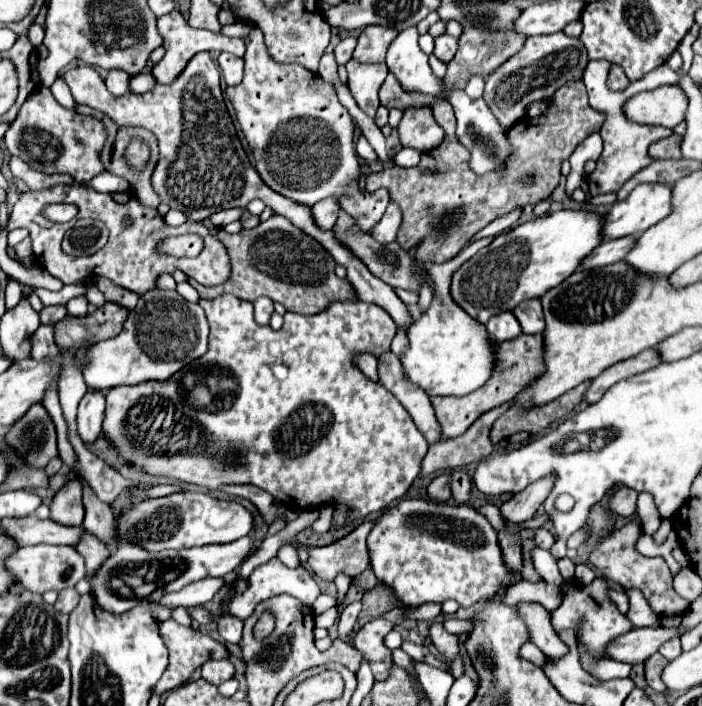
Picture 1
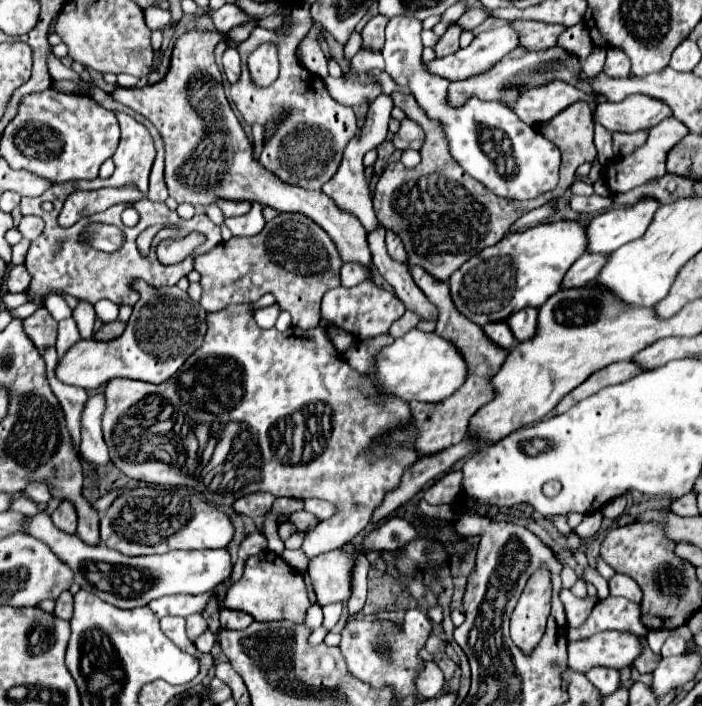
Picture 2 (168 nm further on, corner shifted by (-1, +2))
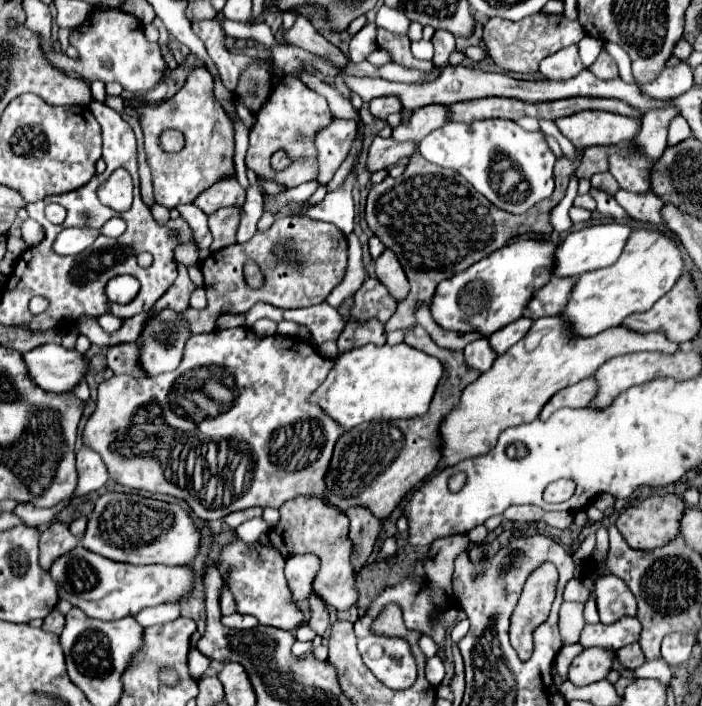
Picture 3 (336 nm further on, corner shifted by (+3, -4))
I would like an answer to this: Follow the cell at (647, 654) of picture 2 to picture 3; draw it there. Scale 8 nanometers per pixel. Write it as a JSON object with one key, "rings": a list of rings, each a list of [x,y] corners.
{"rings":[[[631,643],[631,645],[623,647],[623,649],[619,649],[617,651],[617,659],[619,659],[619,663],[623,667],[627,667],[631,671],[635,671],[639,665],[645,663],[645,655],[643,655],[639,643]]]}

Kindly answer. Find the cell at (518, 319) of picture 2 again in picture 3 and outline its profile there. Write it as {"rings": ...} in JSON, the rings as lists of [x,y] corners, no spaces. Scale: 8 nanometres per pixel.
{"rings":[[[519,317],[517,321],[509,323],[507,327],[495,331],[495,335],[489,337],[489,343],[491,343],[491,347],[501,355],[501,353],[505,353],[511,345],[515,345],[517,341],[521,341],[521,339],[525,337],[525,333],[529,331],[531,325],[533,325],[531,319],[527,319],[527,317]]]}

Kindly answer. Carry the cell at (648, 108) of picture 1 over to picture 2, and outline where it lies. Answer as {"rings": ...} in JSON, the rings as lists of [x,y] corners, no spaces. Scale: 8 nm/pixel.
{"rings":[[[635,95],[621,103],[599,103],[593,111],[593,121],[603,125],[607,131],[635,133],[655,127],[659,121],[671,115],[671,109],[661,101],[651,101],[649,97]]]}

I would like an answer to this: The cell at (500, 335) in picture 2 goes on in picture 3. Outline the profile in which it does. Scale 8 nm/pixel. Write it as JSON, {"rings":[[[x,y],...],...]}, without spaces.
{"rings":[[[479,337],[475,341],[471,341],[467,347],[465,347],[465,361],[469,367],[477,369],[477,371],[487,371],[493,361],[497,357],[497,351],[491,347],[489,339],[487,337]]]}

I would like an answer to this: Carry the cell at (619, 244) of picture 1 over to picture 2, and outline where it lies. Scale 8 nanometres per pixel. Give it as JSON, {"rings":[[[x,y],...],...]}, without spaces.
{"rings":[[[583,253],[575,265],[569,267],[567,275],[561,281],[561,289],[579,289],[585,287],[589,281],[595,279],[595,273],[599,273],[599,269],[603,267],[603,261],[607,261],[607,257],[591,257],[591,253]]]}

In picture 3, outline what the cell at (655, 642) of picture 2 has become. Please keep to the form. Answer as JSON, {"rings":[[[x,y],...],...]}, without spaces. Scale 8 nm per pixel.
{"rings":[[[651,659],[651,661],[647,661],[647,663],[643,663],[637,671],[635,671],[635,677],[637,679],[641,679],[641,677],[645,677],[645,679],[663,679],[665,683],[671,679],[671,671],[669,671],[669,665],[667,663],[663,663],[663,659]]]}

